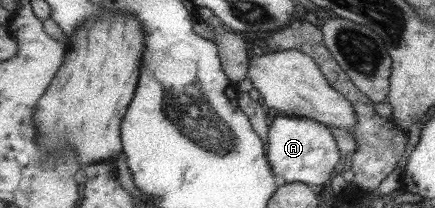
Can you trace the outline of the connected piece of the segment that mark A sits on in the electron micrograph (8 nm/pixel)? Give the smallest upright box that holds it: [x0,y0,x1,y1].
[266,115,340,185]

